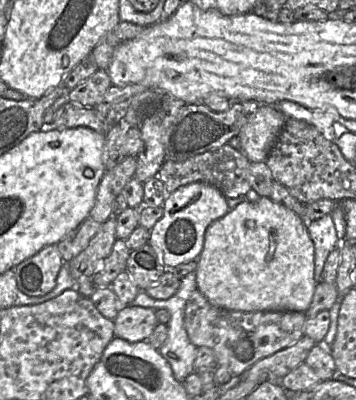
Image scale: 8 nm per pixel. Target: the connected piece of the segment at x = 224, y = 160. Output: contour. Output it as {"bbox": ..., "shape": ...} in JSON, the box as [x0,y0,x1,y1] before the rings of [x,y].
{"bbox":[157,143,251,198],"shape":[[[226,143],[181,162],[165,160],[157,177],[163,182],[167,193],[189,183],[204,182],[218,188],[226,198],[237,198],[244,196],[251,189],[250,163],[241,151]]]}

